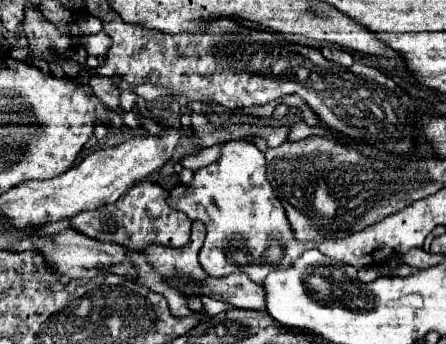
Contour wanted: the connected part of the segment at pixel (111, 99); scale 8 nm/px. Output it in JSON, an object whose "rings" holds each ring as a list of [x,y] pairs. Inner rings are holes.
{"rings":[[[93,75],[93,77],[89,79],[89,85],[91,85],[93,93],[95,93],[105,105],[109,105],[109,107],[111,107],[113,111],[117,111],[117,113],[123,113],[123,109],[121,109],[121,105],[119,105],[119,89],[115,87],[115,83],[113,83],[111,77]]]}

